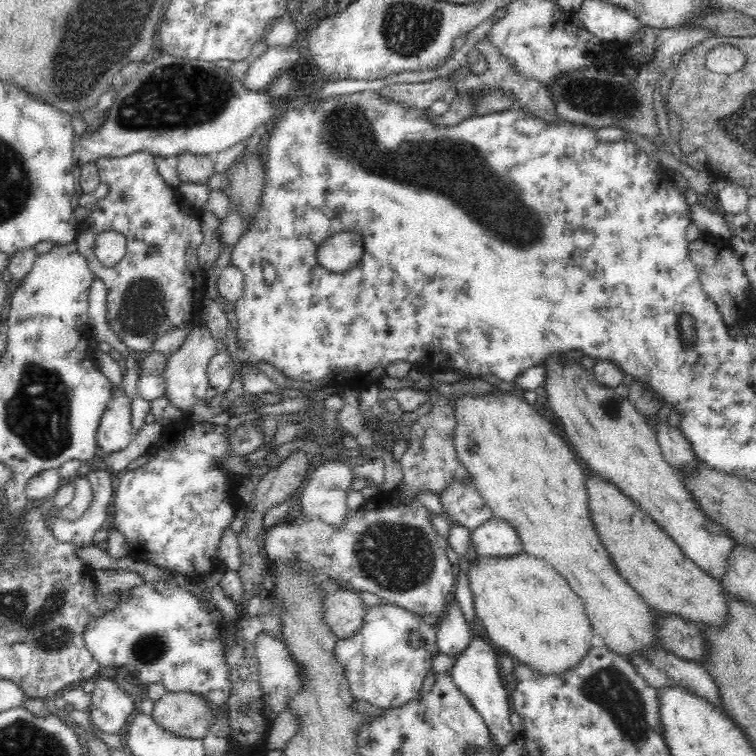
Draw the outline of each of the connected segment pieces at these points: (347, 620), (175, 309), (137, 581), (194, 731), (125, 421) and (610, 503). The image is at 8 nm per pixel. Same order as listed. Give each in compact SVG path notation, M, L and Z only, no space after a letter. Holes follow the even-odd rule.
M349 587L326 593L323 600L324 623L339 640L352 638L362 628L367 610L359 593Z
M141 151L135 154L125 155L122 157L100 157L95 161L97 164L101 182L107 184L108 194L97 201L97 206L93 212L89 214L87 219L84 219L80 223L80 231L77 234L74 242L78 245L78 253L80 256L86 259L88 267L92 271L94 278L100 280L108 292L106 296L106 319L108 319L108 326L112 332L116 333L120 337L120 340L126 344L127 348L131 353L136 353L144 350L148 350L160 336L164 336L170 329L178 328L180 332L185 333L185 329L188 325L191 325L193 314L198 311L201 302L205 299L205 270L199 265L197 258L197 250L203 241L203 231L201 230L200 219L198 217L198 211L188 203L175 189L174 187L165 183L164 179L160 177L154 158L147 151ZM116 231L123 234L127 240L127 251L124 258L113 266L112 268L105 267L103 264L98 262L98 259L94 256L92 246L96 240L96 236L101 232Z
M103 569L92 570L92 581L96 595L108 595L121 591L128 591L134 586L140 586L144 582L144 577L140 573L135 573L126 569Z
M167 692L154 702L151 715L164 730L174 735L203 740L215 720L207 704L202 695Z
M114 388L113 399L100 419L97 446L104 452L124 450L132 442L130 397Z
M593 471L586 475L585 490L590 519L610 554L612 565L644 603L654 611L678 615L696 624L718 627L728 619L720 582L686 557L674 539L662 532L660 525L638 503Z

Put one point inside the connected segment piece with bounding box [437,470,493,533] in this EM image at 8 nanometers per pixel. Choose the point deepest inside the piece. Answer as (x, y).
(462, 504)

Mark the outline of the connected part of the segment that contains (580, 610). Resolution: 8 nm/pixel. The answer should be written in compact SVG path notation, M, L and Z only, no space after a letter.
M471 547L465 559L468 560L466 575L472 591L477 625L493 646L502 648L502 652L506 652L517 664L532 666L543 675L560 674L562 670L570 670L588 652L593 628L583 602L553 566L524 552L501 558L478 557L472 554Z

